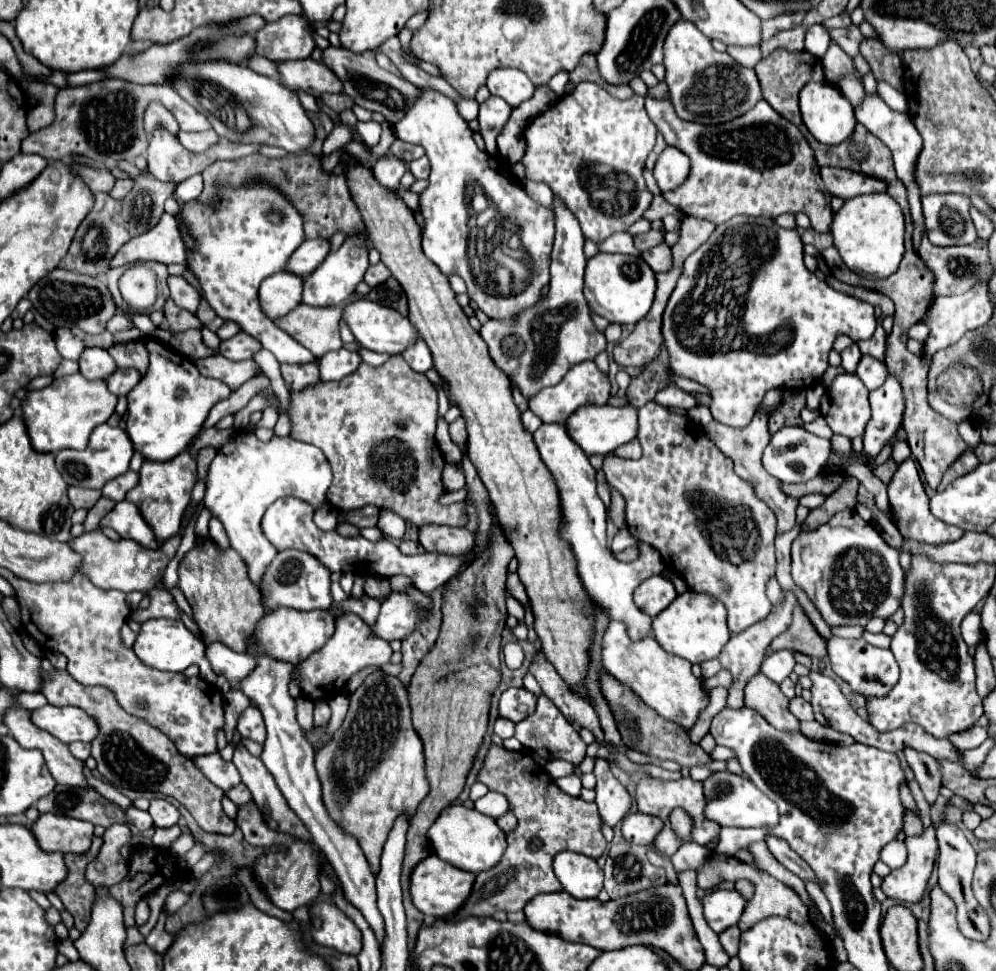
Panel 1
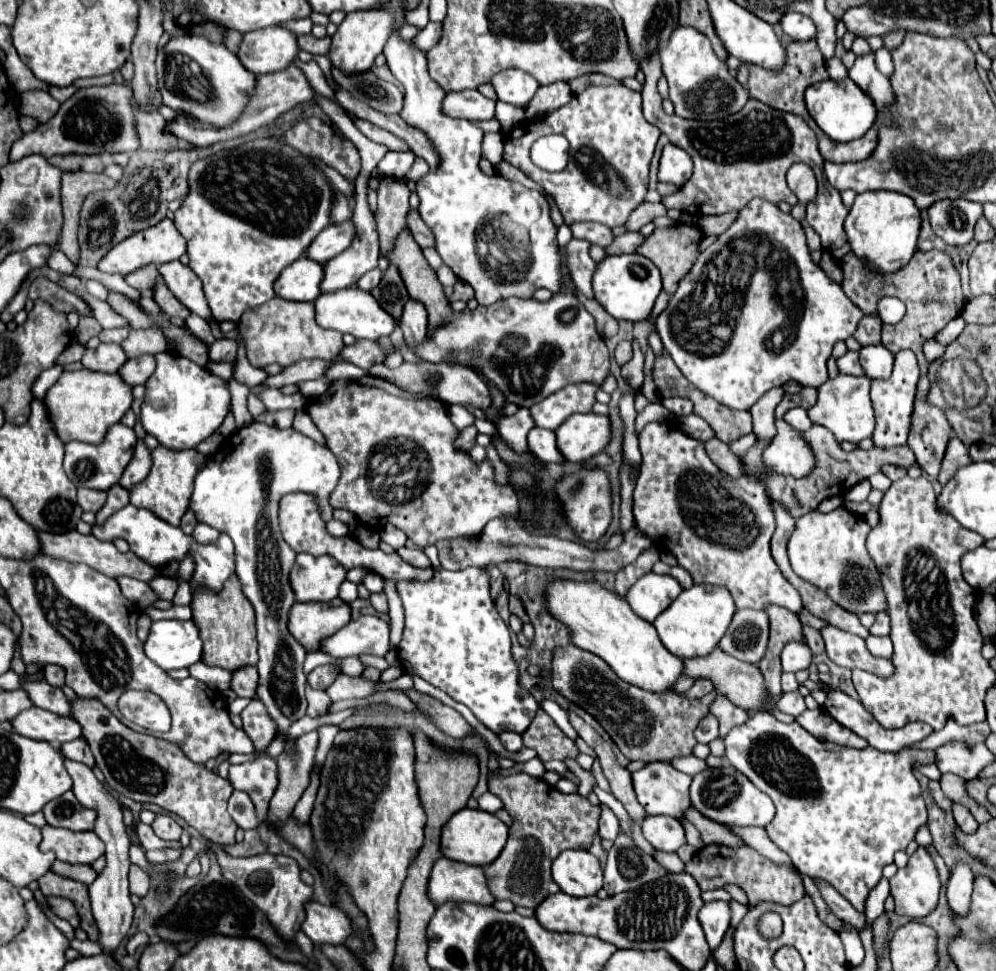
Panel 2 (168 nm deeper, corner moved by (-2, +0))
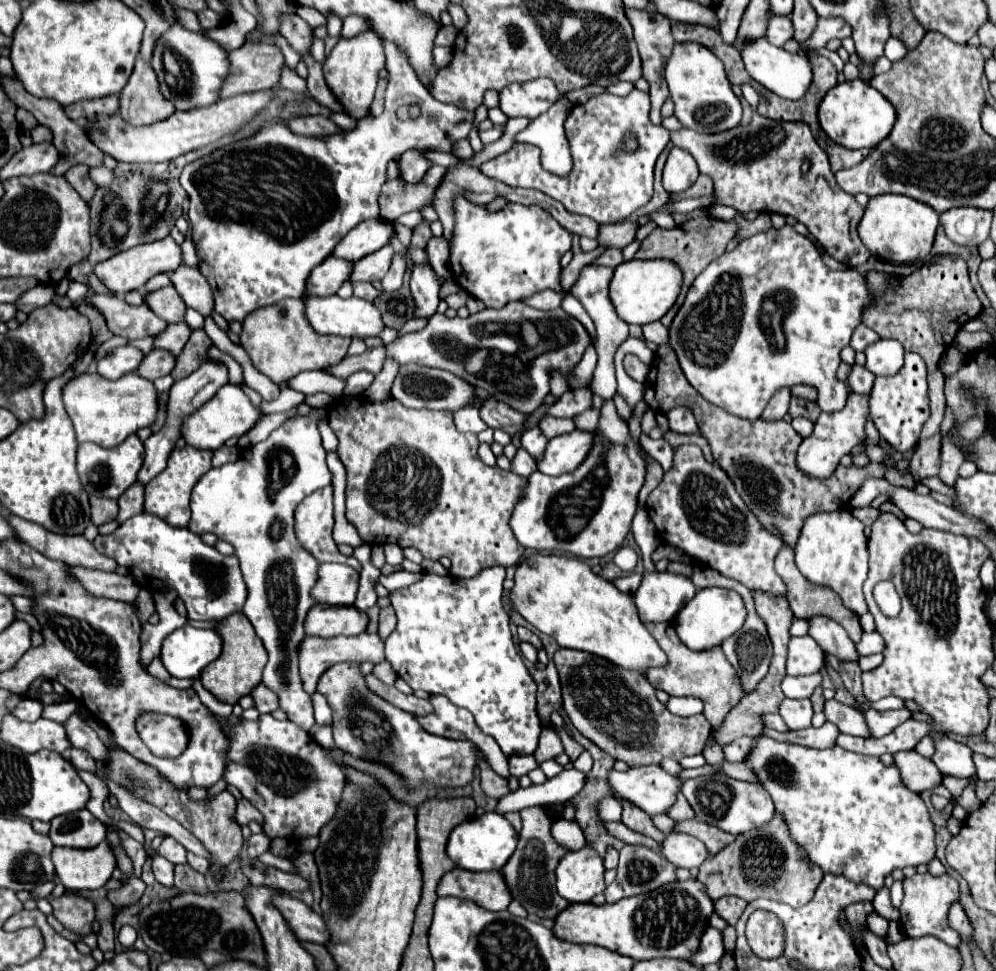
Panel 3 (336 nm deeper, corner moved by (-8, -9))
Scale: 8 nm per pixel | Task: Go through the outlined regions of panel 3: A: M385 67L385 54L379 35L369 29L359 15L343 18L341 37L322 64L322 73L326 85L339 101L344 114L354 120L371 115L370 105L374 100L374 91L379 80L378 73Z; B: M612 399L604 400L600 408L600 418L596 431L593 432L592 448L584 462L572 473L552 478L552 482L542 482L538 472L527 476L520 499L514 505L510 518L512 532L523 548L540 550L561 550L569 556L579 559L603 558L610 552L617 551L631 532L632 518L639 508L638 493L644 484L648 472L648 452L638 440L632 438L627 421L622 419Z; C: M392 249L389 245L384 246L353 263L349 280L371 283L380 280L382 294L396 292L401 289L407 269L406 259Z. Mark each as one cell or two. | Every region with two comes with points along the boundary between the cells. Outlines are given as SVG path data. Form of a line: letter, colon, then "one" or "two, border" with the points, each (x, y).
A: two, border (369, 29), (354, 37), (341, 37)
B: one
C: two, border (395, 253), (392, 256), (388, 270), (381, 280)

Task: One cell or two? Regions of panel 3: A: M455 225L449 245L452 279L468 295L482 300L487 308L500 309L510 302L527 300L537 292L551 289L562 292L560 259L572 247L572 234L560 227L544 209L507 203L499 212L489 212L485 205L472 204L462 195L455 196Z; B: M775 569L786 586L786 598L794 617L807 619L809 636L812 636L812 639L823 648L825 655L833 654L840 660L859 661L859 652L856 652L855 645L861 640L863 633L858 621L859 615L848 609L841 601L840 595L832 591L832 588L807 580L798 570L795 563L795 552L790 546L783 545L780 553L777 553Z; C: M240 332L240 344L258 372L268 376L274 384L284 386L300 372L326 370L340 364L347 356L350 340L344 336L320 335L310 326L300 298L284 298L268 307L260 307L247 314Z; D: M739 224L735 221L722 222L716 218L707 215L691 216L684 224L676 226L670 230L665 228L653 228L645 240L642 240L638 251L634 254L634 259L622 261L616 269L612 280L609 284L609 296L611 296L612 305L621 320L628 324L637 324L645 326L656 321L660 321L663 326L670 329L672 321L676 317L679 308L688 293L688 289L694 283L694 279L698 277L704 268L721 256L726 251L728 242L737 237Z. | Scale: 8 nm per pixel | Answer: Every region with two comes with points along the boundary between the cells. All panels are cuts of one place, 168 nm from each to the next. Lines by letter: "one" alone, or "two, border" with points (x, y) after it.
A: one
B: two, border (807, 619), (814, 614), (831, 617), (843, 627), (847, 636), (854, 643)
C: one
D: two, border (634, 259), (656, 257), (671, 259), (682, 274), (679, 294), (667, 312), (658, 320)

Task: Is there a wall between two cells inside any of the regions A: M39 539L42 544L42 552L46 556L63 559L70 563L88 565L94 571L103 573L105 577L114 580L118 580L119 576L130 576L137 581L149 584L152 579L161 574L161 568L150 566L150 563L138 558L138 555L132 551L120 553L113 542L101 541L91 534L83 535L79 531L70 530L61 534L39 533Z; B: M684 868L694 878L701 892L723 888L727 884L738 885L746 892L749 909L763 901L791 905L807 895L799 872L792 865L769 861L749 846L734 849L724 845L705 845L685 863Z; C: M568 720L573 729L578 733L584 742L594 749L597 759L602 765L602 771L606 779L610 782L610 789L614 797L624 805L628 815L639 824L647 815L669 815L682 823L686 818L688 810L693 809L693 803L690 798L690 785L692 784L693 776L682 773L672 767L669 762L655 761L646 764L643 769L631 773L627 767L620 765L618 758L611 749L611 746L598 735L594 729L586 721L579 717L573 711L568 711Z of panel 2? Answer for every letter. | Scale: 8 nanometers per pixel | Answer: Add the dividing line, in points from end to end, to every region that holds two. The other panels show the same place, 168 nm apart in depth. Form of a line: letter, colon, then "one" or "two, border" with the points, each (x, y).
A: one
B: one
C: two, border (631, 773), (634, 793), (639, 804), (647, 814)

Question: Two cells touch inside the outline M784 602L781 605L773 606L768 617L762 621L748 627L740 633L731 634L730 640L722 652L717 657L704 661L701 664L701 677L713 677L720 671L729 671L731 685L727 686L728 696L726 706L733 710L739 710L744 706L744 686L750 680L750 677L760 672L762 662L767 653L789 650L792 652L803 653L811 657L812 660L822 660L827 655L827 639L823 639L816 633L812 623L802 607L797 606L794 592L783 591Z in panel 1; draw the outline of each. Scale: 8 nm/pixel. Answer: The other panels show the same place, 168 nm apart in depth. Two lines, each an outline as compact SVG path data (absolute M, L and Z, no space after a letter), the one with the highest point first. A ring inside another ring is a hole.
M783 591L784 602L781 605L773 606L768 617L763 618L762 621L748 627L740 633L731 634L730 640L722 652L717 657L704 661L701 664L702 674L701 677L709 678L713 677L720 671L729 671L731 678L731 685L727 686L728 696L726 706L733 710L739 710L744 706L744 686L750 680L750 677L760 672L762 662L765 659L767 653L769 653L769 643L772 642L774 637L784 633L784 630L788 629L789 622L792 619L792 610L797 606L796 596L794 592Z
M800 606L792 610L788 629L769 643L769 653L781 650L803 653L812 660L822 660L827 655L827 639L816 633L816 629L812 627L812 623Z

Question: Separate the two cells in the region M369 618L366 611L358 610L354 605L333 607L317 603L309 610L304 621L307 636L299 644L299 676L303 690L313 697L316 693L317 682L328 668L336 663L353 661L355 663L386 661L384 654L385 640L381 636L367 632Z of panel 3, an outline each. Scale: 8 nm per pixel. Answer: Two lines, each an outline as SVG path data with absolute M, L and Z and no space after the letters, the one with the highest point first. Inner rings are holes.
M317 603L309 610L304 621L307 635L322 638L335 636L357 636L367 631L369 618L366 611L354 605L333 607Z
M365 631L357 636L335 636L322 638L319 636L304 636L299 644L299 676L302 680L303 690L313 697L316 693L317 682L328 668L336 663L353 661L355 663L373 662L374 664L386 661L384 654L385 640L381 636Z

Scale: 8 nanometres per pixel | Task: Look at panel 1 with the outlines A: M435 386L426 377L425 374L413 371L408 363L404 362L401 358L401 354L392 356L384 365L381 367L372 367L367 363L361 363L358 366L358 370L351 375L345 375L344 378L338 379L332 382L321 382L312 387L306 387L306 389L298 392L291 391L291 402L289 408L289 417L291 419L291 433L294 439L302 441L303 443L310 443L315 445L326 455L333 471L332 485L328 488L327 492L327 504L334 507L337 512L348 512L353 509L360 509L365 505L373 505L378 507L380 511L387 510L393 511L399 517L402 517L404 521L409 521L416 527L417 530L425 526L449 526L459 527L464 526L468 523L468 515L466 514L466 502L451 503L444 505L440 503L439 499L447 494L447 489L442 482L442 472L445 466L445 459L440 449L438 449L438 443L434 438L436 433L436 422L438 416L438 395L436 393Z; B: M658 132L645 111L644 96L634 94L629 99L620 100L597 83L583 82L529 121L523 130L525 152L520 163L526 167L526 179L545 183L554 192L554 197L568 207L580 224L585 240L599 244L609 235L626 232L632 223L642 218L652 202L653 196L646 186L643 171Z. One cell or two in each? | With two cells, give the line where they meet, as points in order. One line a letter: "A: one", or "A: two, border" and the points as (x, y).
A: one
B: one

